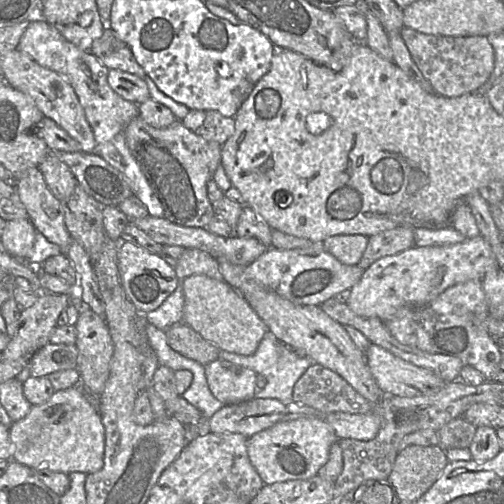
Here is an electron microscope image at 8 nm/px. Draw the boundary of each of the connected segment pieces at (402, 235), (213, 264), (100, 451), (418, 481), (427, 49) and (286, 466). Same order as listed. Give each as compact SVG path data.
M396 227L368 237L367 247L357 265L368 268L376 260L394 255L414 246L414 228Z
M197 248L184 249L177 260L175 271L180 280L192 275L206 275L219 281L224 281L218 260L208 252Z
M79 386L55 391L47 402L32 406L23 419L11 425L9 437L11 460L32 470L90 474L99 471L104 464L104 426L97 407Z
M409 446L397 453L388 477L399 502L414 502L440 477L449 462L441 446Z
M405 26L400 36L422 75L438 95L453 98L477 92L493 71L495 52L486 36L430 35Z
M299 418L278 422L247 439L249 460L264 484L308 479L317 475L326 463L331 446L338 442L332 427L317 418Z

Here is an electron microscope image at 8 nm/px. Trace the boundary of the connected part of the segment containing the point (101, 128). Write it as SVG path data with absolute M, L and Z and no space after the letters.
M35 18L29 22L17 49L41 66L55 71L67 79L73 87L93 131L96 143L94 153L100 155L124 175L133 194L146 206L149 215L157 218L163 217L162 204L130 152L125 139L125 128L131 120L139 116L139 106L124 100L112 90L107 80L109 69L90 51L80 50L69 42L43 18Z

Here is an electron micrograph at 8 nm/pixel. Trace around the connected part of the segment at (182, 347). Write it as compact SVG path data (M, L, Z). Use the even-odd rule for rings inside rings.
M183 321L164 331L169 346L179 354L206 366L219 359L219 349Z

